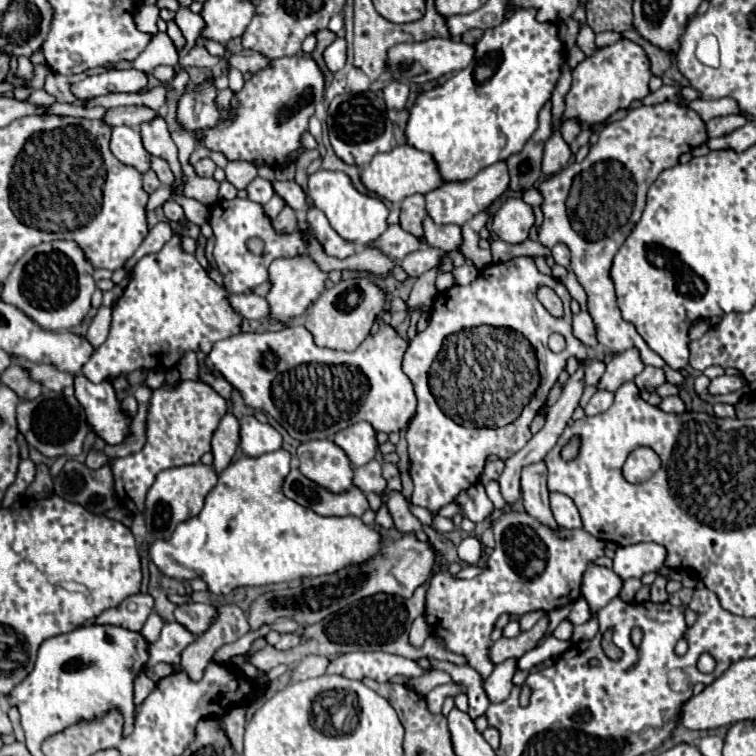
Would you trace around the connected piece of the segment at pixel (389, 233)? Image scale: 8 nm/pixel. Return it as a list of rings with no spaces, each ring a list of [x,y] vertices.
[[[388,225],[388,229],[384,231],[384,235],[380,235],[380,239],[376,243],[368,243],[370,247],[376,247],[380,251],[384,251],[388,257],[392,259],[404,259],[408,253],[418,251],[420,249],[420,239],[414,237],[412,233],[404,231],[400,225]]]

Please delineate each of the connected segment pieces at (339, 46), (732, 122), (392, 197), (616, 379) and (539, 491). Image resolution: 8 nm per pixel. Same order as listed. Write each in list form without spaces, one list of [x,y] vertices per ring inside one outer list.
[[[336,39],[326,51],[324,51],[324,61],[332,73],[340,71],[346,63],[346,39]]]
[[[726,115],[726,117],[716,117],[716,119],[710,119],[706,123],[706,129],[708,129],[708,137],[724,137],[724,135],[730,135],[732,131],[740,129],[748,119],[744,115]]]
[[[398,145],[388,153],[378,153],[366,167],[362,167],[360,177],[362,177],[362,183],[372,193],[376,193],[378,197],[388,199],[392,203],[402,201],[404,197],[414,195],[414,193],[426,195],[428,191],[434,191],[436,187],[440,187],[444,183],[432,155],[428,155],[426,151],[418,151],[412,145]]]
[[[636,347],[616,355],[608,365],[606,365],[606,373],[598,383],[598,389],[608,389],[608,391],[616,391],[622,383],[632,381],[646,365],[640,359],[640,351],[636,351]]]
[[[534,463],[522,469],[522,499],[526,513],[538,519],[552,531],[558,531],[558,523],[550,511],[548,487],[546,487],[546,463]]]

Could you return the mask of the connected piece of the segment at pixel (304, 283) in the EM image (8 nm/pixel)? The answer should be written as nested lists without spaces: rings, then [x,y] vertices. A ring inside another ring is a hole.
[[[296,255],[296,257],[284,257],[276,259],[270,265],[270,281],[272,289],[266,295],[266,301],[270,303],[270,319],[274,321],[286,321],[288,317],[302,315],[312,301],[320,297],[320,293],[326,287],[328,273],[320,271],[316,261],[310,255]]]

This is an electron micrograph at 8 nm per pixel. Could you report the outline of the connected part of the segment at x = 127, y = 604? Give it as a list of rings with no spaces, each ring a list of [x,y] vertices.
[[[144,593],[130,595],[118,607],[108,609],[102,615],[98,615],[94,623],[96,625],[118,625],[128,631],[140,631],[148,615],[152,613],[152,607],[154,607],[154,599],[150,595],[144,595]]]

